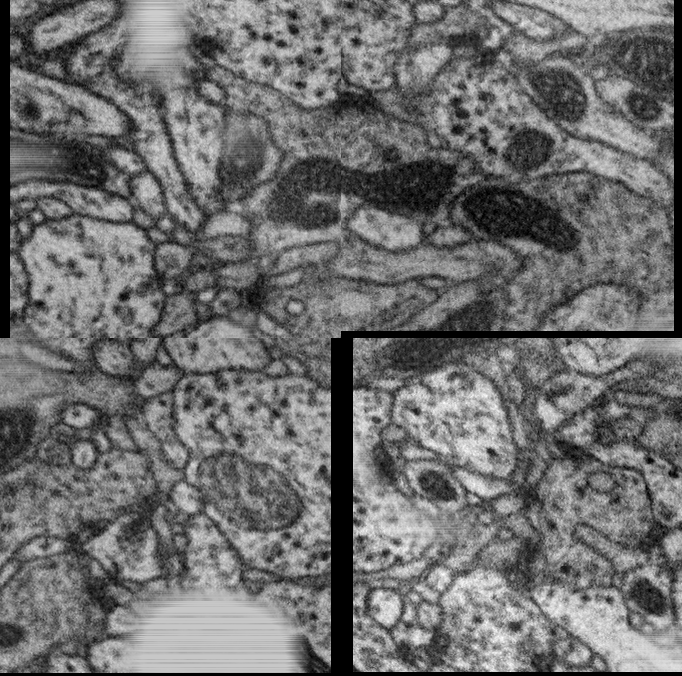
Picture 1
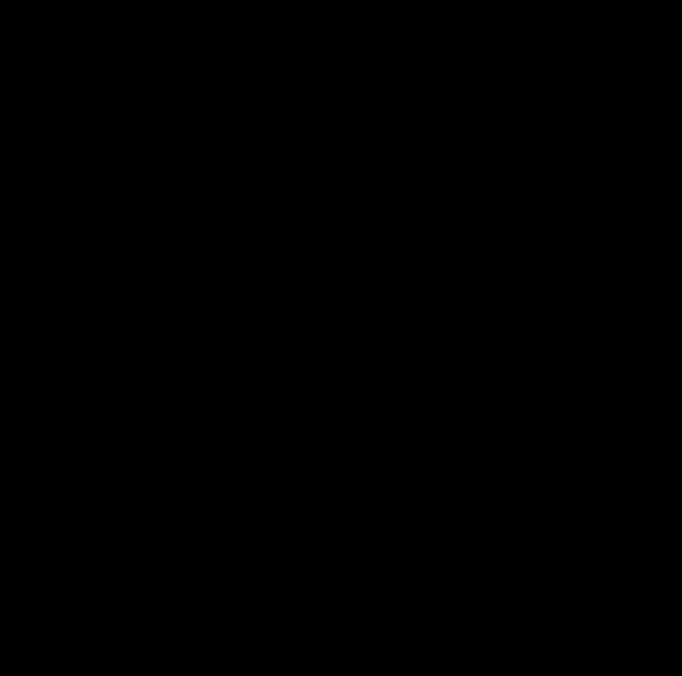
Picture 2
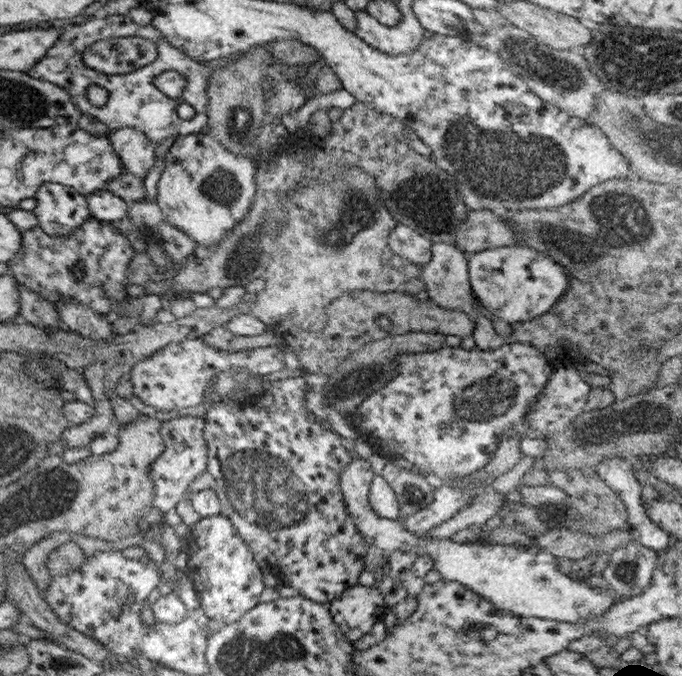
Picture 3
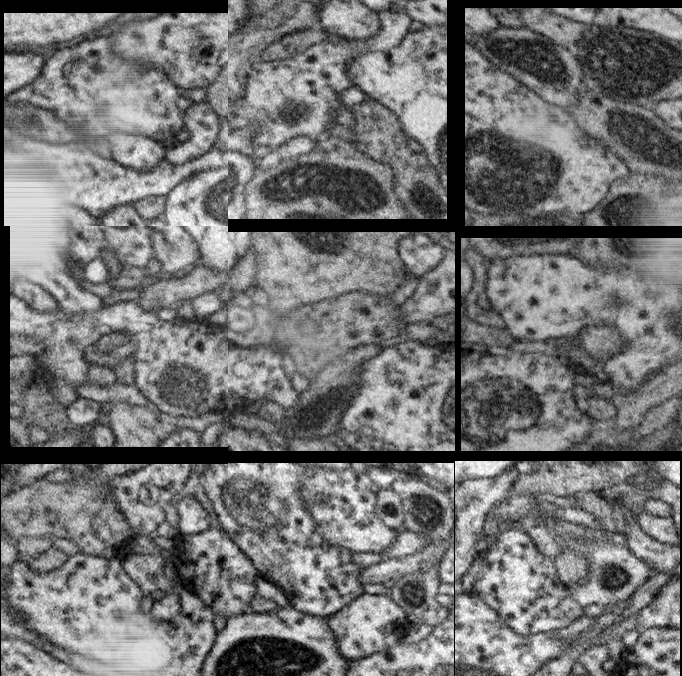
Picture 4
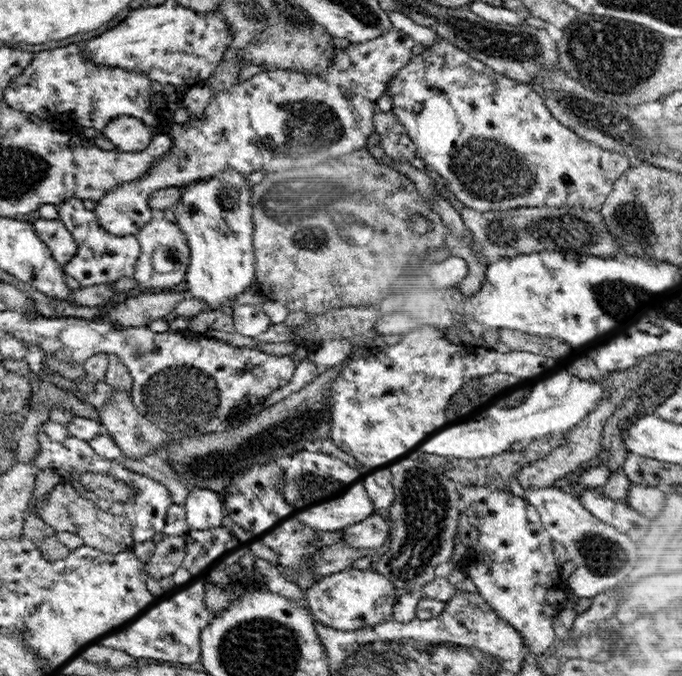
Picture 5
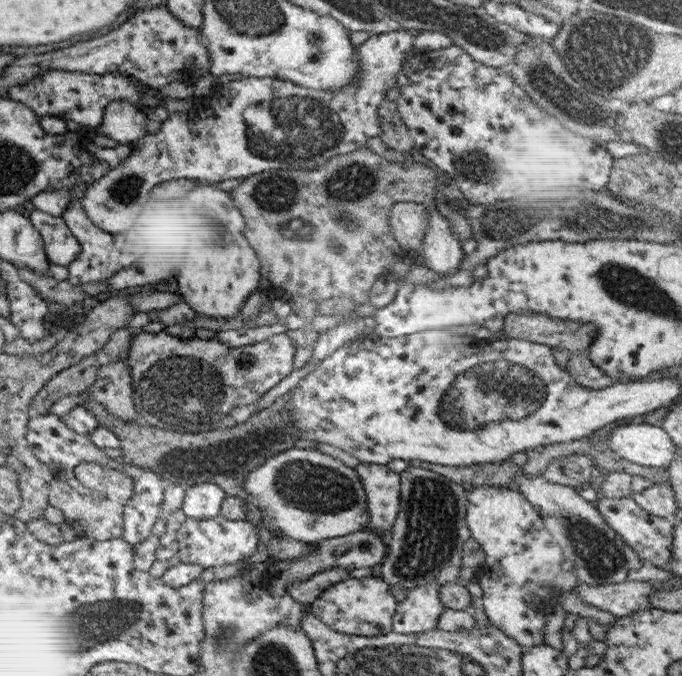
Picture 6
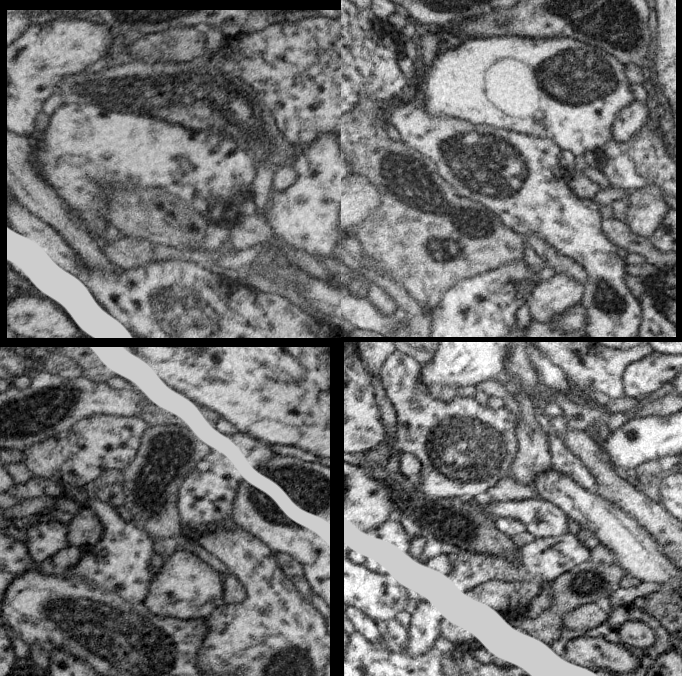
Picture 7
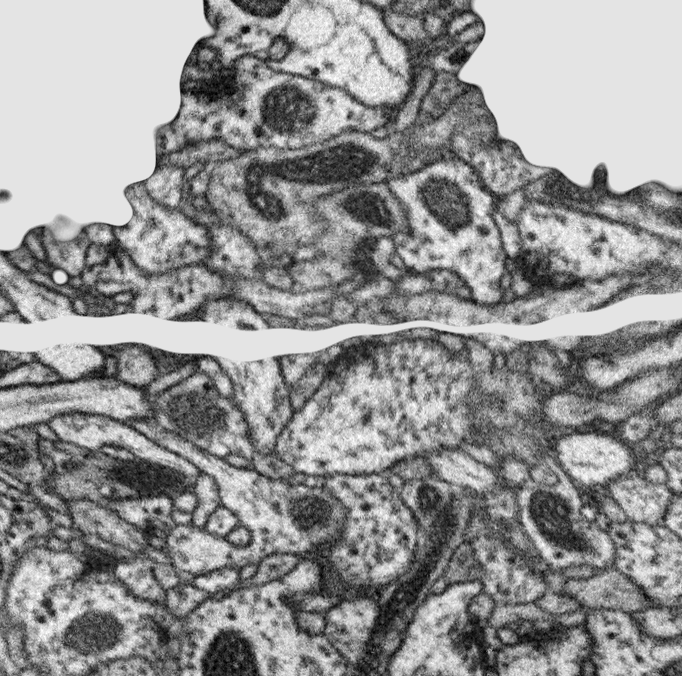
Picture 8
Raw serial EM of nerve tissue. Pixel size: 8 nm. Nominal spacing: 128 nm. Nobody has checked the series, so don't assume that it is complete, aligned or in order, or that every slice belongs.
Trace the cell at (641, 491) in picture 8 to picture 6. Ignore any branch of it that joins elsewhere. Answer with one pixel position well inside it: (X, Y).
(658, 500)

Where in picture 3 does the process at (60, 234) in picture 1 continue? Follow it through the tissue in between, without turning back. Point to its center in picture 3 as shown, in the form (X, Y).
(45, 266)

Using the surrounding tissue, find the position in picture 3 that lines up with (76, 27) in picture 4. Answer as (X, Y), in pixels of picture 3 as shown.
(70, 11)

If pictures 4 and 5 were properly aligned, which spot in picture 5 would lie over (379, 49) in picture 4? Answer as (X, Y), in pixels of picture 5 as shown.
(389, 58)

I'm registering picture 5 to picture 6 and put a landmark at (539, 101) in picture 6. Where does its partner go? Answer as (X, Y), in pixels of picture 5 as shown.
(542, 105)

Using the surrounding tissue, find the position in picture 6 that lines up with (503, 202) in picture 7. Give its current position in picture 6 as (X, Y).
(255, 156)

